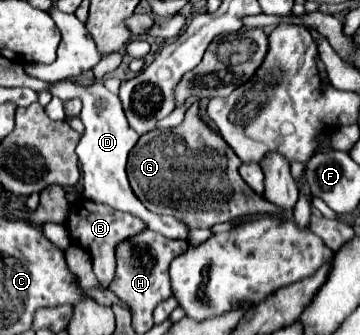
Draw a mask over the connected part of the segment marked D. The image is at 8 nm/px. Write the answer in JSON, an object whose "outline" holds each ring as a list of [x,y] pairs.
{"outline":[[[72,80],[55,82],[48,84],[48,92],[52,96],[58,96],[60,100],[68,100],[68,98],[80,98],[84,108],[82,108],[82,122],[86,126],[86,132],[80,138],[80,144],[76,148],[76,154],[80,158],[80,166],[82,166],[82,196],[88,202],[100,202],[106,206],[112,206],[120,212],[128,212],[128,214],[136,214],[138,218],[144,218],[144,222],[148,222],[148,228],[152,228],[154,232],[160,232],[164,236],[172,236],[172,238],[186,238],[188,236],[188,226],[184,226],[180,220],[176,222],[176,218],[172,216],[156,216],[150,210],[146,210],[142,206],[140,200],[136,200],[136,194],[132,194],[128,176],[126,176],[126,158],[128,152],[132,150],[132,146],[138,140],[138,134],[128,126],[128,120],[124,116],[120,98],[116,94],[112,94],[110,90],[104,88],[102,82],[94,82],[90,86],[80,86]]]}

